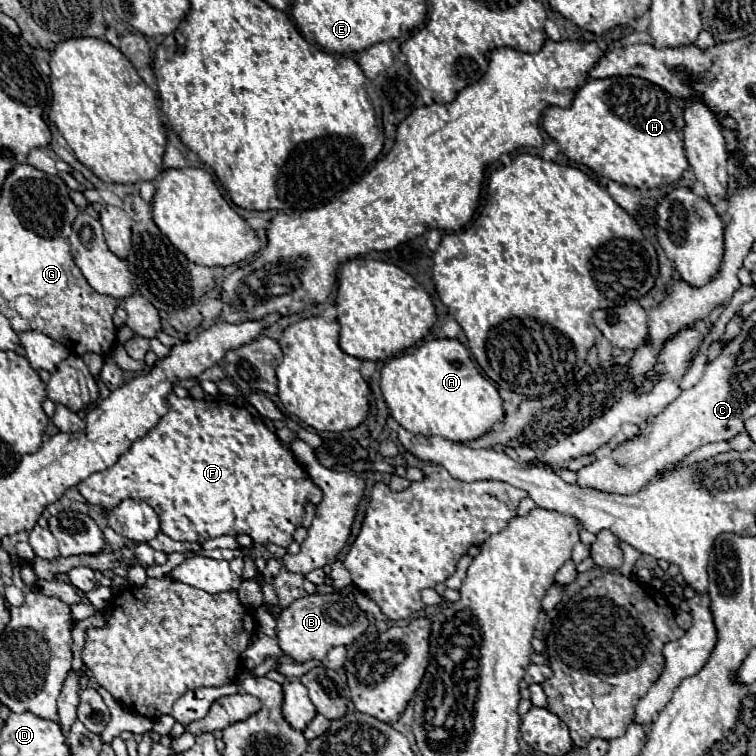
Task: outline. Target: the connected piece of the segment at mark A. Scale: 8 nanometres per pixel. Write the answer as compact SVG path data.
M432 339L408 353L392 357L382 367L380 387L390 415L412 433L468 443L504 419L496 385L478 371L468 349L458 339Z

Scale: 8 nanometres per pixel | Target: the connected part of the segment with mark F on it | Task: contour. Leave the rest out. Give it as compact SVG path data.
M174 393L168 395L168 413L158 421L158 425L156 425L154 429L150 429L142 439L138 439L138 441L130 447L130 451L126 451L126 453L116 461L116 465L112 465L110 469L102 471L102 473L90 475L88 479L84 479L82 483L78 483L76 487L78 487L80 495L82 495L88 503L100 505L100 507L106 507L106 509L114 509L114 507L116 507L120 501L124 501L124 499L142 499L142 501L146 501L146 503L158 513L162 533L166 533L168 537L172 537L172 539L176 539L176 541L196 541L196 543L204 543L204 541L208 541L208 539L212 539L212 537L220 537L220 535L234 535L234 537L236 537L236 535L250 535L252 541L254 541L254 545L270 545L270 543L274 543L274 545L280 545L280 547L288 547L288 545L292 543L292 533L294 533L294 529L302 523L302 517L304 517L304 501L306 501L306 497L308 497L314 505L318 505L318 503L320 503L320 497L322 497L320 489L318 489L310 479L306 479L304 469L294 461L292 453L290 453L288 449L284 449L284 447L280 445L278 437L276 437L272 431L268 431L268 427L266 427L262 421L254 419L252 413L250 413L246 407L236 407L236 405L230 403L230 401L222 401L222 405L220 405L220 401L216 401L216 399L212 399L212 401L206 401L206 399L192 399L192 397L180 399L180 397L176 397Z

